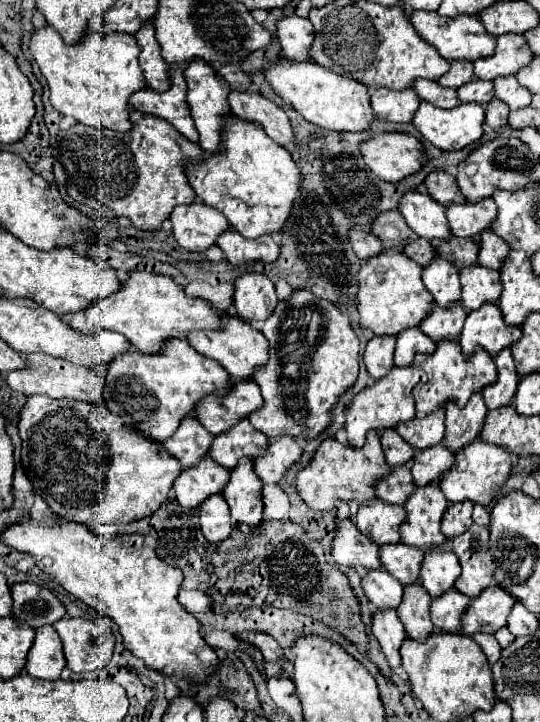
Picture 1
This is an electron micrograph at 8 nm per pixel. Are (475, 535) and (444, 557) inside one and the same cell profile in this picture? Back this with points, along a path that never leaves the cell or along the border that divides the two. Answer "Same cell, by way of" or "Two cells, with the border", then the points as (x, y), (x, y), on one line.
Two cells, with the border (451, 541), (453, 551), (456, 553), (456, 556), (458, 557), (461, 566), (460, 575), (456, 578), (456, 581), (454, 582), (454, 587)

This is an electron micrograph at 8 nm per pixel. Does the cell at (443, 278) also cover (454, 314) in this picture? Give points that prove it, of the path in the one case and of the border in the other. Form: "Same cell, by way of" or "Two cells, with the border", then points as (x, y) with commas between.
Two cells, with the border (434, 303), (436, 303), (438, 306), (449, 306), (450, 304), (453, 304), (455, 301), (461, 301)

